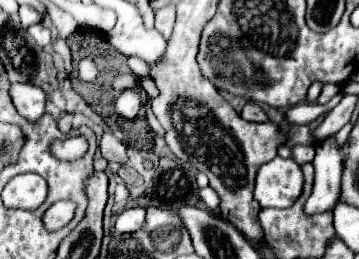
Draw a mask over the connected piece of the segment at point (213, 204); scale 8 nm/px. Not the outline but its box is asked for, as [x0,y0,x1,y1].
[197,187,220,210]

